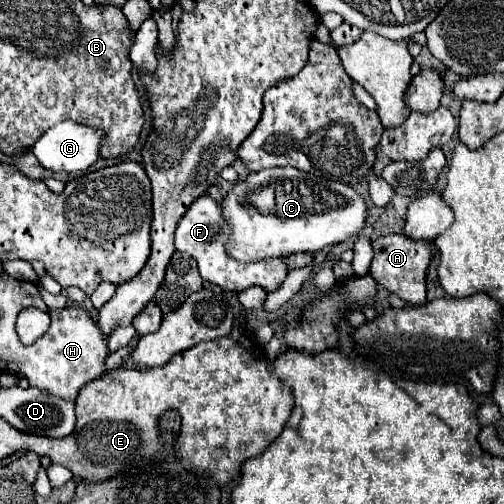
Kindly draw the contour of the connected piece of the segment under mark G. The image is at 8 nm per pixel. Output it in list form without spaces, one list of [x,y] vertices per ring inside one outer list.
[[[63,121],[59,125],[53,125],[47,133],[43,133],[43,137],[35,141],[31,151],[35,153],[37,161],[49,171],[79,173],[79,171],[87,171],[99,159],[99,147],[105,141],[105,135],[107,133],[103,133],[103,129],[79,125],[75,121]]]

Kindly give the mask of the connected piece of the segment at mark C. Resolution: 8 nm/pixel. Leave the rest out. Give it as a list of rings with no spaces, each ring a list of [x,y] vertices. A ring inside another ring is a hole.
[[[293,167],[263,169],[251,173],[221,201],[223,215],[233,233],[227,243],[227,253],[237,261],[259,261],[291,253],[317,253],[355,237],[365,227],[369,217],[367,203],[359,191],[323,177],[313,177]],[[267,197],[269,205],[263,205]]]

